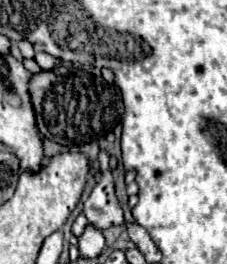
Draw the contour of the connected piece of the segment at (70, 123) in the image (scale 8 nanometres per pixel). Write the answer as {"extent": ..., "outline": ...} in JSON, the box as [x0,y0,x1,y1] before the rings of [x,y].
{"extent":[30,62,124,146],"outline":[[[58,62],[58,66],[50,72],[34,74],[30,78],[30,94],[40,132],[48,140],[64,146],[80,146],[104,138],[110,130],[114,130],[124,114],[118,86],[112,84],[110,100],[110,84],[98,72],[90,72],[80,64]]]}

